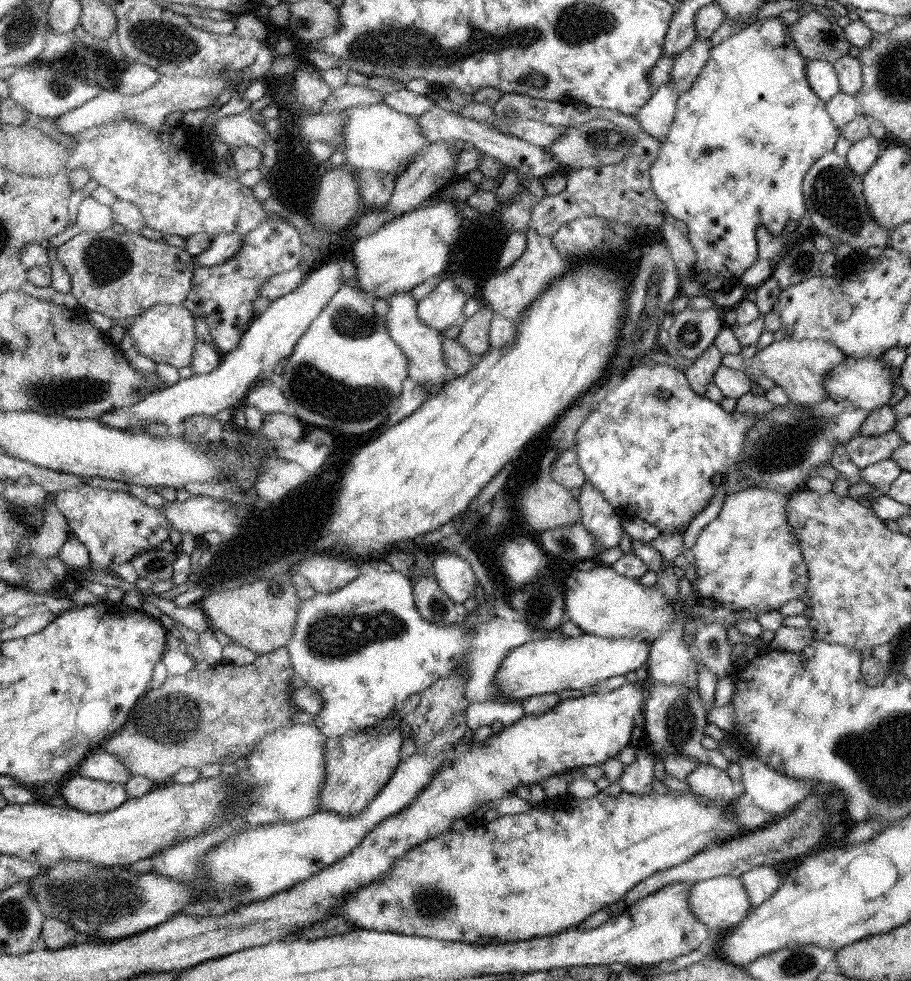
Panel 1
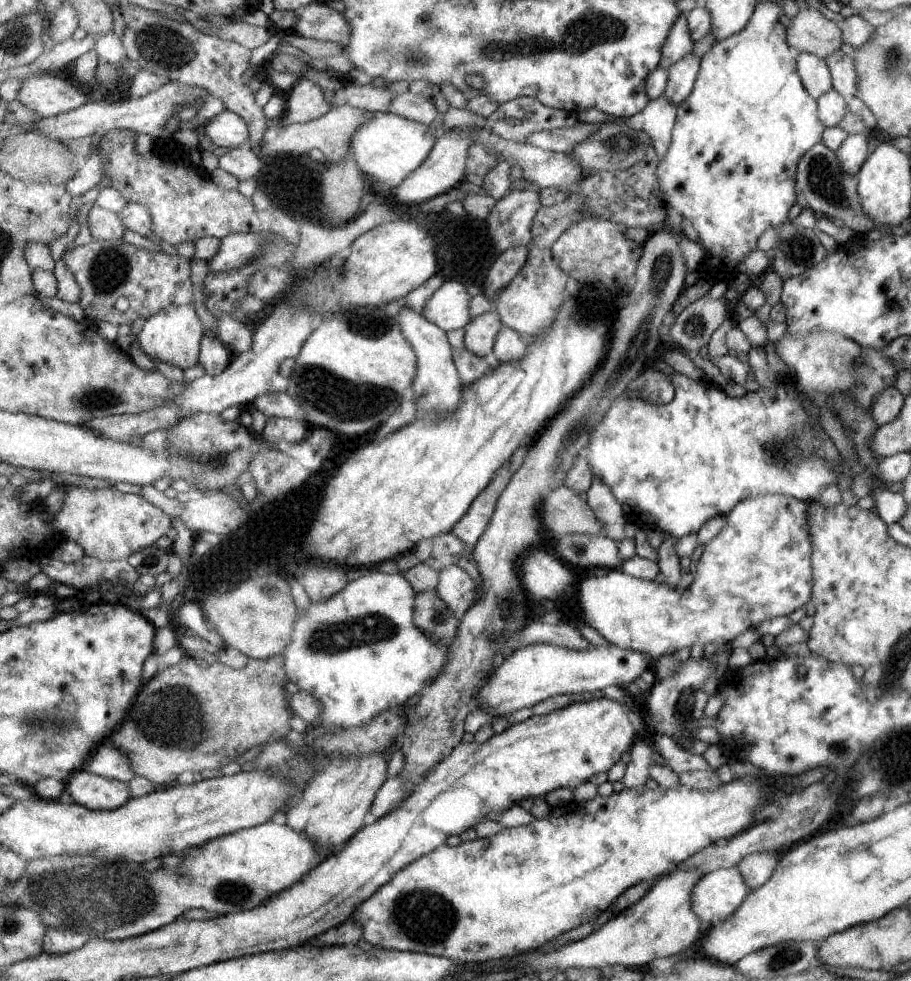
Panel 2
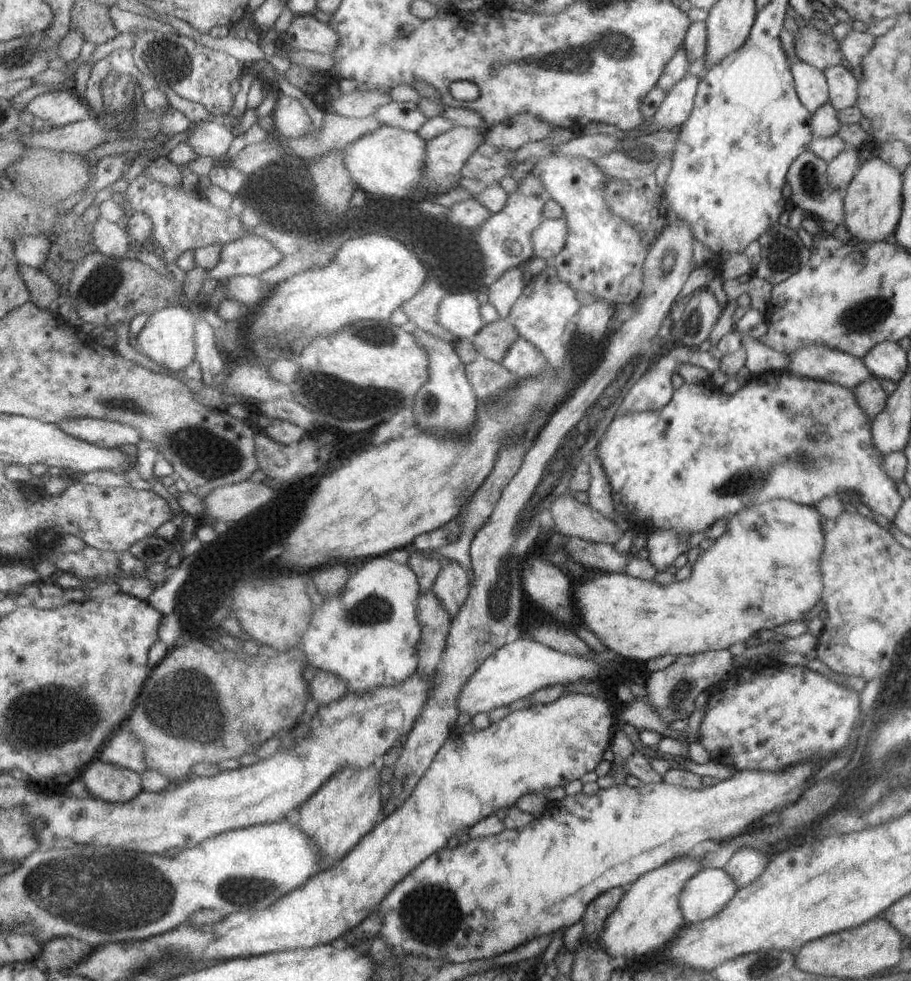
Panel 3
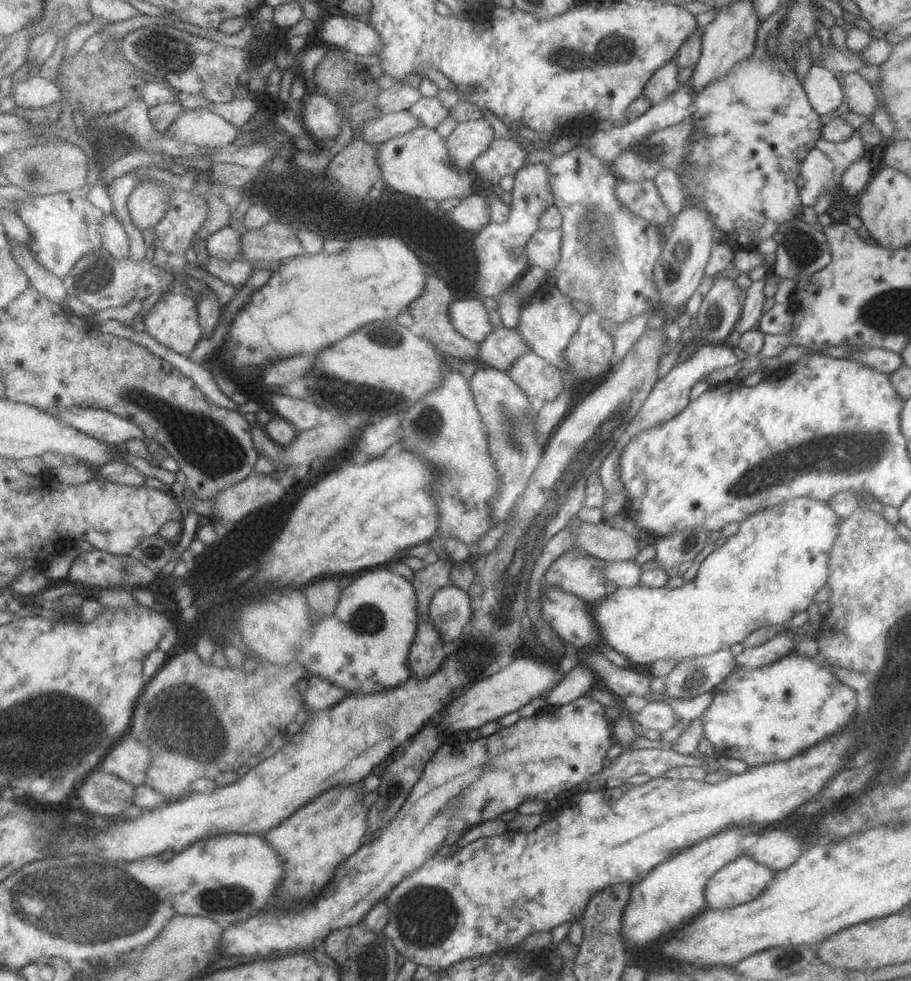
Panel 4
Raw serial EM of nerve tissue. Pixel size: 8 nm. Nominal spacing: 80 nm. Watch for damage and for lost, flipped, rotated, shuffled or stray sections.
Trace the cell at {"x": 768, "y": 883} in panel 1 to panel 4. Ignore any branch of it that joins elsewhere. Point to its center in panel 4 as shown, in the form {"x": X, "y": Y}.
{"x": 776, "y": 848}

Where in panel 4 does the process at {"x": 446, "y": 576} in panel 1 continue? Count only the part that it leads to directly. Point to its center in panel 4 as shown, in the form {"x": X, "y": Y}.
{"x": 450, "y": 612}

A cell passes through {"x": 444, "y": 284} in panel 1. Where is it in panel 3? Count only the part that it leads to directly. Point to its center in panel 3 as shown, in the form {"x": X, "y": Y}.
{"x": 461, "y": 313}

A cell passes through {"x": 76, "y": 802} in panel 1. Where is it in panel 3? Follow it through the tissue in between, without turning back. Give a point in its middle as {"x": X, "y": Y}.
{"x": 112, "y": 784}

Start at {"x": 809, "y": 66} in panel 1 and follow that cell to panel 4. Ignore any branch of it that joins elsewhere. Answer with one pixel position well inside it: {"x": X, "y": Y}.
{"x": 825, "y": 94}

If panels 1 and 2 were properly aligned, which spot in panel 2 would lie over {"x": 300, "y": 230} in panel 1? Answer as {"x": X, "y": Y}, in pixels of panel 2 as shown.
{"x": 300, "y": 231}

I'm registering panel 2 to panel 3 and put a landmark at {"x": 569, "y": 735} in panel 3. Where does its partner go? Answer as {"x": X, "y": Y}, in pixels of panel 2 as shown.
{"x": 583, "y": 738}

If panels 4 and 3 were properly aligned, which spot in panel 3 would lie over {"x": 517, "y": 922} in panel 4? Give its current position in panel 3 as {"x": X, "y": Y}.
{"x": 519, "y": 924}

